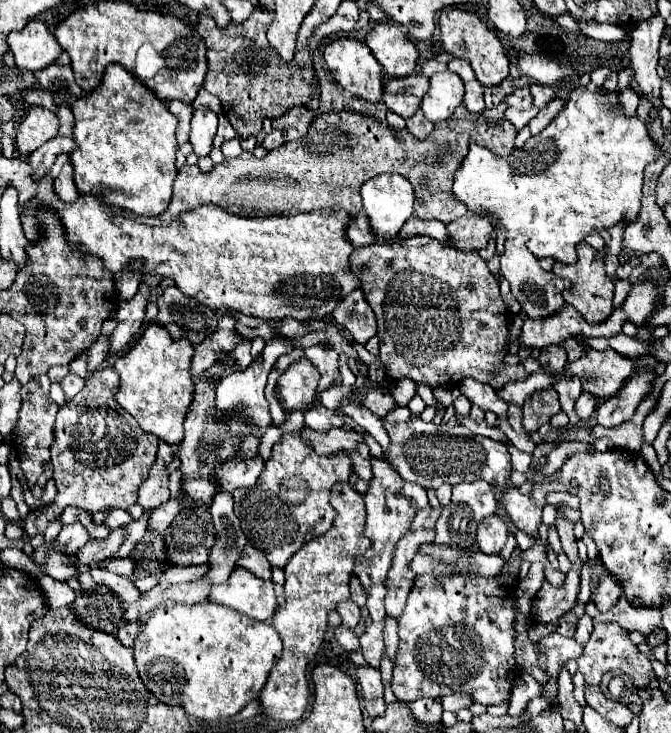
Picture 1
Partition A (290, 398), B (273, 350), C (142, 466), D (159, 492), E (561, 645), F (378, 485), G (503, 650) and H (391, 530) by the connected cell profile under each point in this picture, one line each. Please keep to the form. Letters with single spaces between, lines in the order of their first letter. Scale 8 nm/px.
A
B
C
D
E
F H
G

